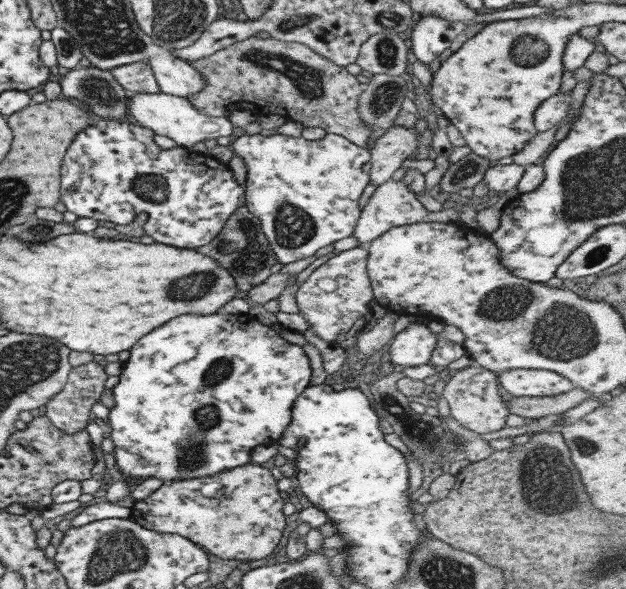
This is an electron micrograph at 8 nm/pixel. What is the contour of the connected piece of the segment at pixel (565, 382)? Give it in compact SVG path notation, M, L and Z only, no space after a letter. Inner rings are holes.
M513 369L499 377L501 386L512 397L545 397L563 395L575 388L569 379L552 370Z

